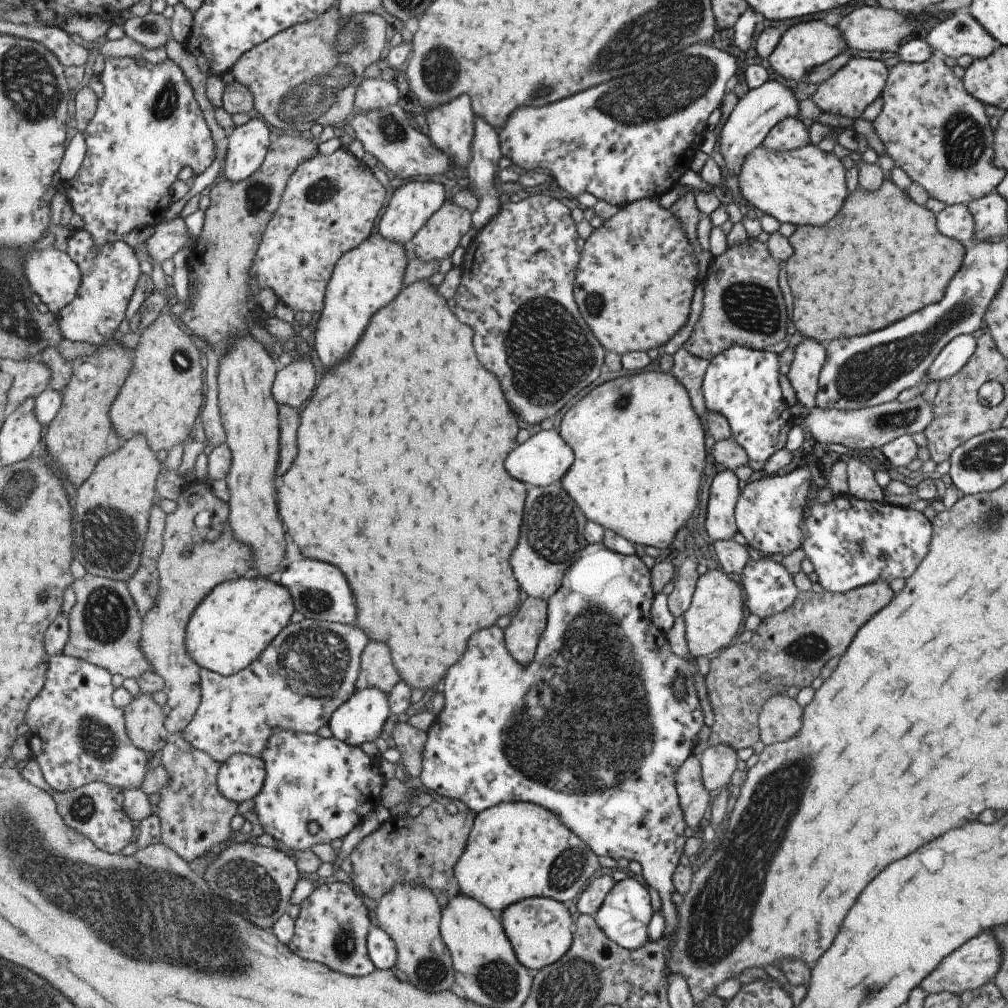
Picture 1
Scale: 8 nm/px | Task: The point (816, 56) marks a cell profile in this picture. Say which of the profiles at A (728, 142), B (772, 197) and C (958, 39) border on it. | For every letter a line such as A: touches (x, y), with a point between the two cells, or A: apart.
A: touches (777, 78)
B: apart
C: apart

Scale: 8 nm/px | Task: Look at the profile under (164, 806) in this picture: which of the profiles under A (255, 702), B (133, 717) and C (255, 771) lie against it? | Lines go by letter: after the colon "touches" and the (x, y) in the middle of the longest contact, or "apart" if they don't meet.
A: touches (200, 748)
B: touches (166, 743)
C: touches (220, 788)

